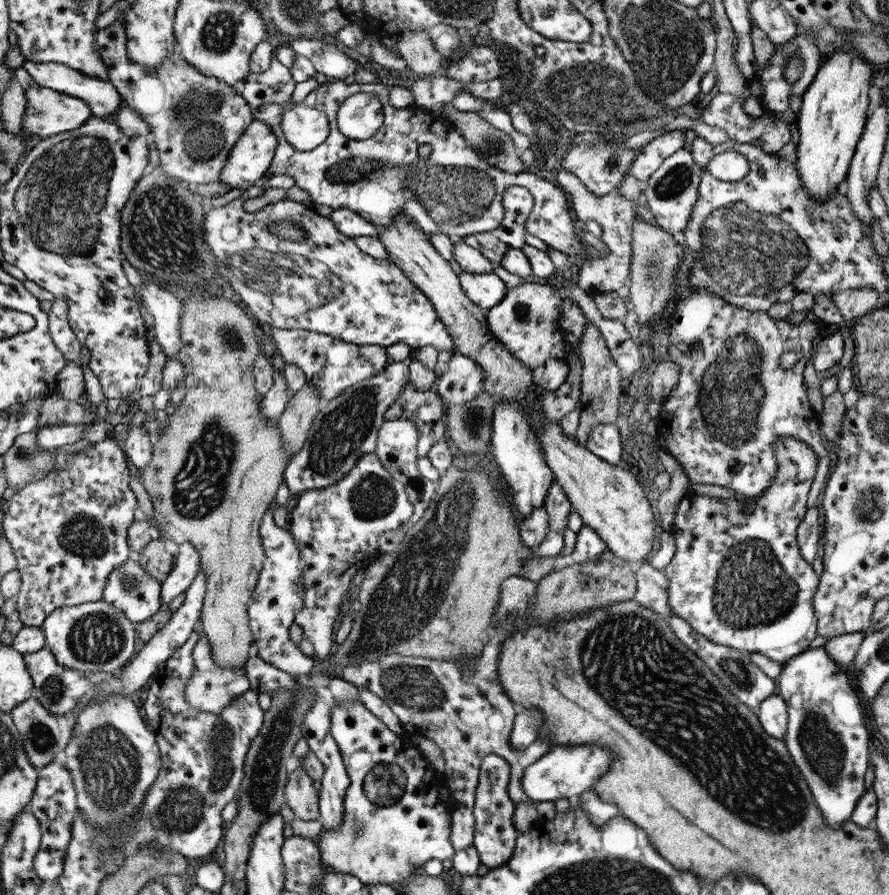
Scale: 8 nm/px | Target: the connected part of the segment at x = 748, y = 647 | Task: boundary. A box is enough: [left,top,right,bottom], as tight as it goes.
[663,437,819,664]

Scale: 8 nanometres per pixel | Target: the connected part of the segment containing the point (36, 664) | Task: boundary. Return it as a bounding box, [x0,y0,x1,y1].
[23,648,92,716]

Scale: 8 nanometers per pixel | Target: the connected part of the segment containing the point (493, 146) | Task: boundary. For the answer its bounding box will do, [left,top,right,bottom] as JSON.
[443,102,526,174]

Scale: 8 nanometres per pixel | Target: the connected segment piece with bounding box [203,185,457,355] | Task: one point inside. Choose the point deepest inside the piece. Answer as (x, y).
(325, 283)

